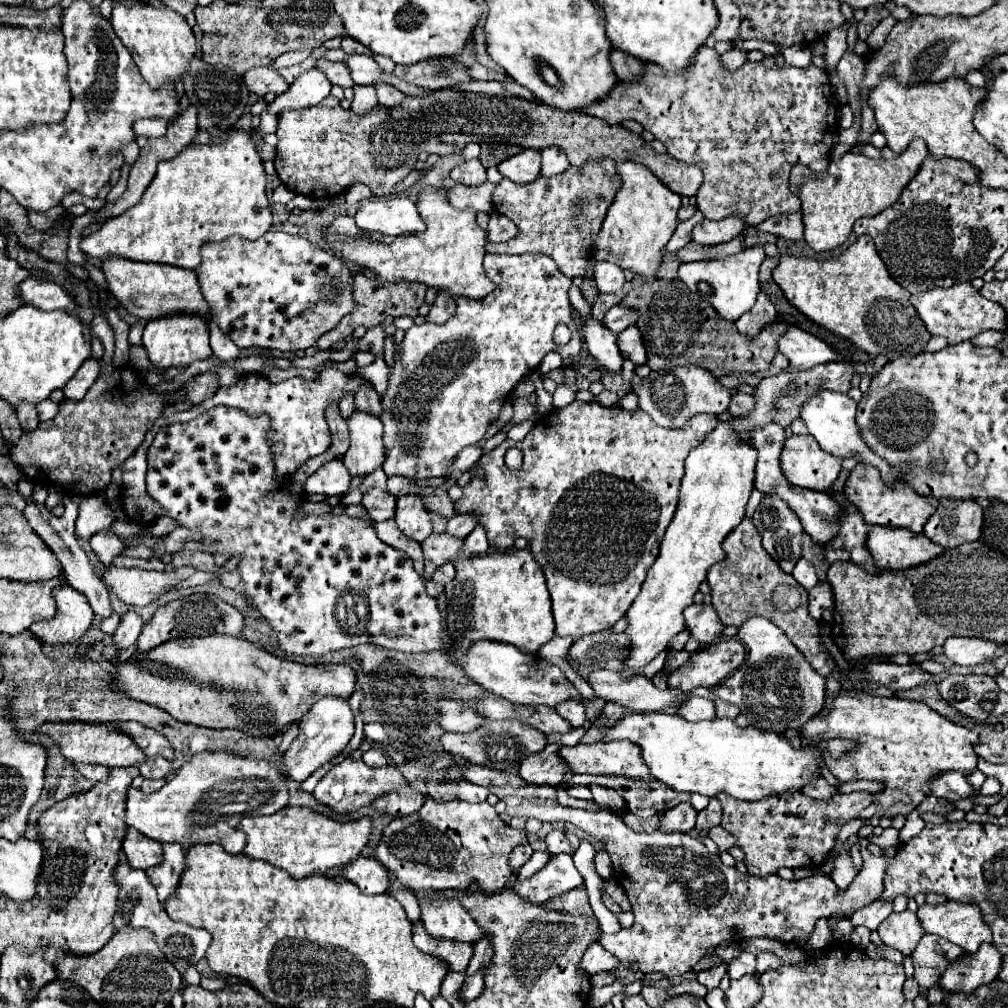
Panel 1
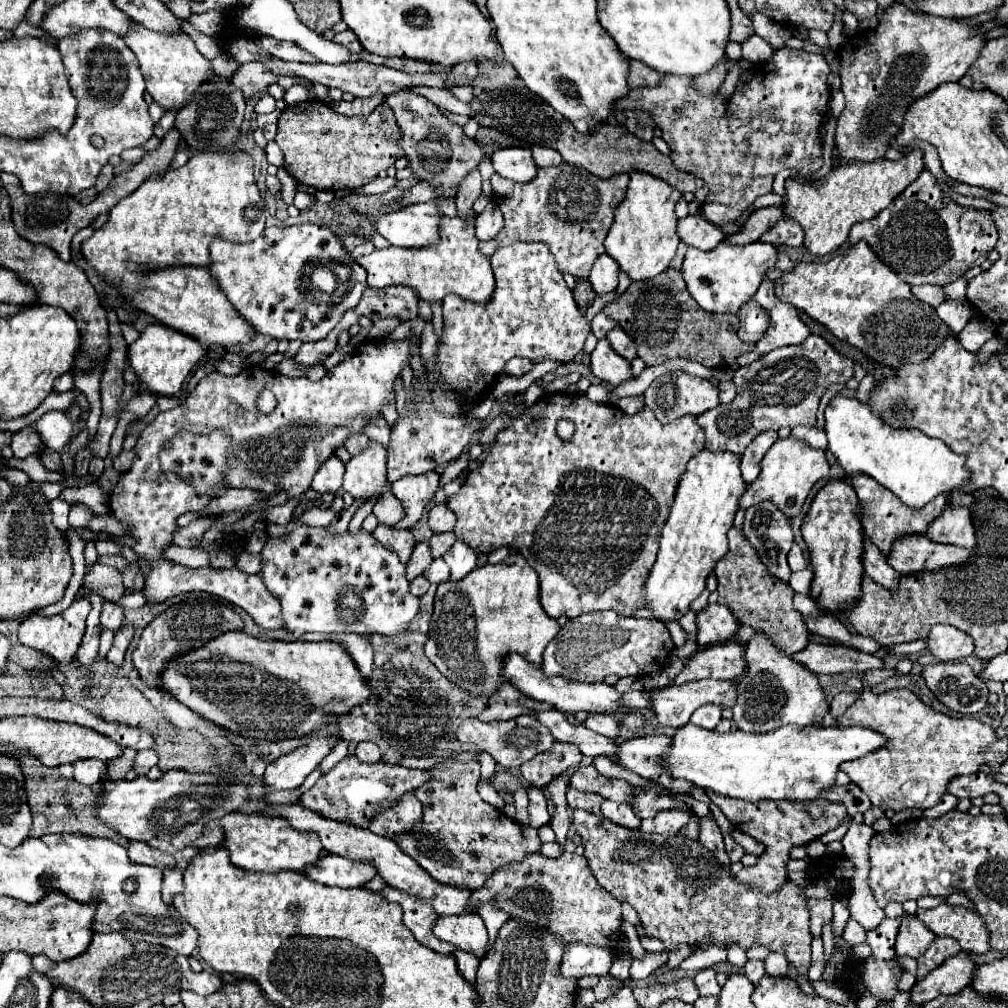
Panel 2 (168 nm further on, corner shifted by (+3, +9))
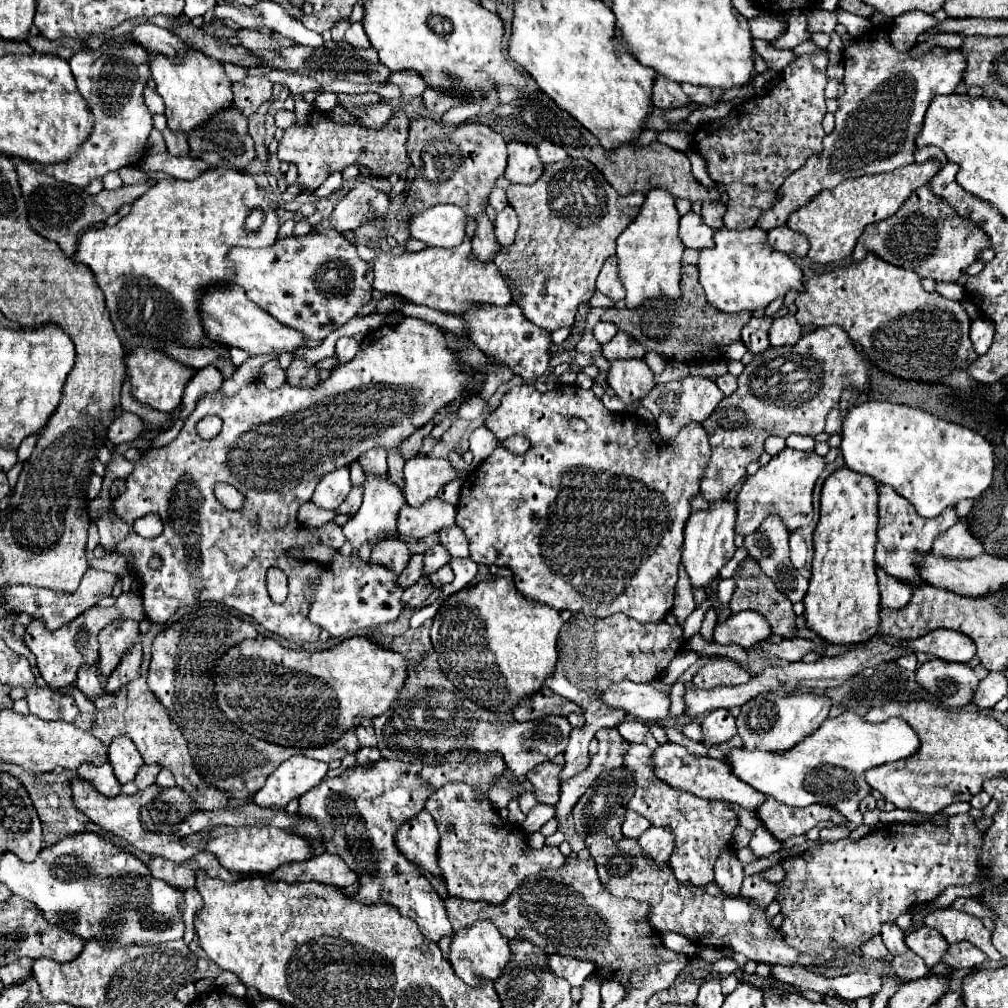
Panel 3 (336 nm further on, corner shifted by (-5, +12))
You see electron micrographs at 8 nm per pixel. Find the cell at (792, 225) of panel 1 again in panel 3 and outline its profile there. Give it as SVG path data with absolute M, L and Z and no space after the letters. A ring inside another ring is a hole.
M777 226L769 230L769 244L785 254L795 254L795 256L805 256L809 250L809 242L805 236L789 230L787 226Z

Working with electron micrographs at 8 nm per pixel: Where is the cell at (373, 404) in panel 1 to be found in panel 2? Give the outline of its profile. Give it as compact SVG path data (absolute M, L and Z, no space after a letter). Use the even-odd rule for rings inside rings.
M377 417L373 421L369 421L365 427L363 427L363 433L369 437L369 439L375 439L375 441L381 441L385 447L387 447L387 441L389 441L389 425L383 417Z

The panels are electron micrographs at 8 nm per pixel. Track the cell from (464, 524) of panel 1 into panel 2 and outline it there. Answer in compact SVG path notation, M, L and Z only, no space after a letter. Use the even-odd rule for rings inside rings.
M445 531L445 533L433 533L431 537L431 549L433 549L433 557L441 557L453 543L457 541L457 535L453 531Z

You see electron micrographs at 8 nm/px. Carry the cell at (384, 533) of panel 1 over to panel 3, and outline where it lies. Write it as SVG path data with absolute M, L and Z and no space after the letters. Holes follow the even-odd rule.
M395 538L393 542L381 542L381 546L377 546L377 550L371 552L369 562L385 566L385 568L393 570L395 574L401 574L403 568L407 566L409 558L411 558L411 554L409 554L407 542Z

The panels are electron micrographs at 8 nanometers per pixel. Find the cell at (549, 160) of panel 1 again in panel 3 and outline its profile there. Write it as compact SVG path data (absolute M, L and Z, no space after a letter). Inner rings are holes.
M543 140L537 146L537 152L539 152L539 158L541 158L543 164L551 164L551 162L559 162L559 160L567 158L567 152L561 146L557 146L557 144L549 142L549 140Z

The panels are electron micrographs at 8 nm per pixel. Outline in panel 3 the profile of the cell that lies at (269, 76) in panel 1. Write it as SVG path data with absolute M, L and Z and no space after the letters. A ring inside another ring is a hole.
M245 76L241 82L233 84L235 92L235 106L241 114L251 116L257 112L257 108L271 100L271 82L265 76Z

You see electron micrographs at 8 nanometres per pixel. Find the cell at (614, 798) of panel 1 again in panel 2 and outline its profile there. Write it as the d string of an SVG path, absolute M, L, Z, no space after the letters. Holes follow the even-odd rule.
M605 799L601 803L601 813L607 819L611 819L613 823L629 827L629 829L637 829L641 825L641 819L635 815L635 811L633 811L633 807L629 803L615 803L615 801Z

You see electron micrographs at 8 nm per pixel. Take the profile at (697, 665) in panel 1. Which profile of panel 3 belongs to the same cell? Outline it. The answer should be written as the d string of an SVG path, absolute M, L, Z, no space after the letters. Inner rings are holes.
M711 658L695 676L693 684L703 690L713 690L719 686L733 686L749 682L749 672L729 658Z

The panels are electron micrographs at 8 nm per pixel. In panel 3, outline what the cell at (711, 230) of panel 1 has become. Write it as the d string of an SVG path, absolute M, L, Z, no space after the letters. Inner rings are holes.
M687 212L685 216L681 216L679 238L685 248L695 248L695 250L711 248L713 246L713 232L715 230L709 228L699 214Z

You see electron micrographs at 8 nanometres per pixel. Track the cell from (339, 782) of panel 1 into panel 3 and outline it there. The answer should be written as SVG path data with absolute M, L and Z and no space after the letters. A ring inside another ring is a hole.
M487 756L471 764L447 762L443 766L379 760L371 766L355 766L337 778L325 778L299 798L297 814L315 820L323 834L325 850L343 858L359 876L359 890L351 896L355 902L391 904L403 916L413 918L427 940L439 942L443 936L453 934L445 914L445 902L419 868L397 850L395 834L401 824L409 822L423 810L425 800L443 784L465 782L477 792L477 798L485 798L485 794L497 784L497 778L505 774L507 766L501 756Z

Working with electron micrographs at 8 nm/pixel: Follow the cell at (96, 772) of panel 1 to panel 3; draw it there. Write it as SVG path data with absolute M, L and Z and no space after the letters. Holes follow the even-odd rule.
M109 762L101 764L101 766L91 766L91 764L79 766L77 774L81 780L89 782L97 792L101 792L105 796L119 796L121 794L121 784L115 778Z

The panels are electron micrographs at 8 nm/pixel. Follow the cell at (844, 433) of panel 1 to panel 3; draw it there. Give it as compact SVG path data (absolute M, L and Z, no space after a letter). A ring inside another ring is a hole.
M879 400L857 404L847 412L843 424L841 452L847 468L895 488L897 494L907 498L923 518L935 518L945 508L953 508L959 500L977 498L981 492L989 488L995 468L991 442L987 442L975 430L969 430L955 422L947 422L921 408Z

